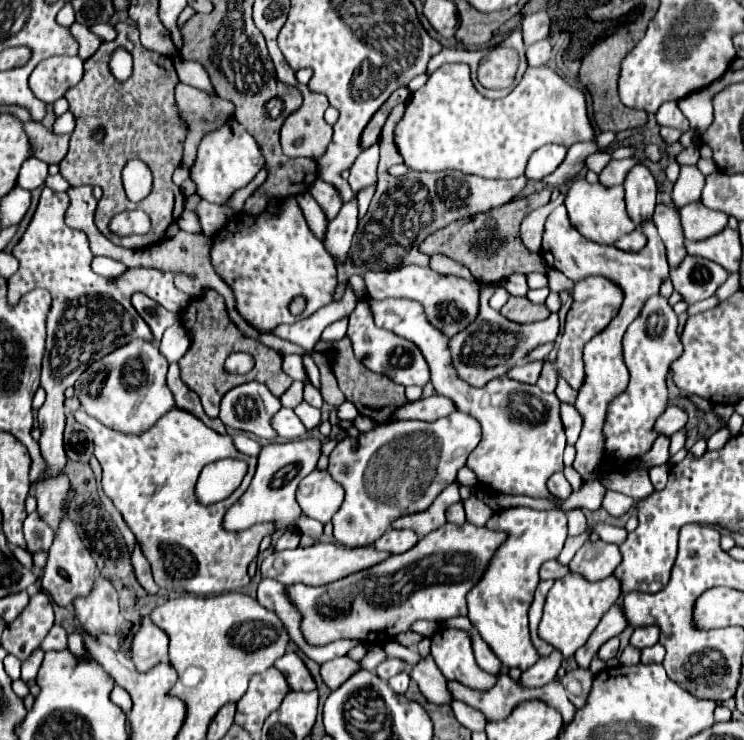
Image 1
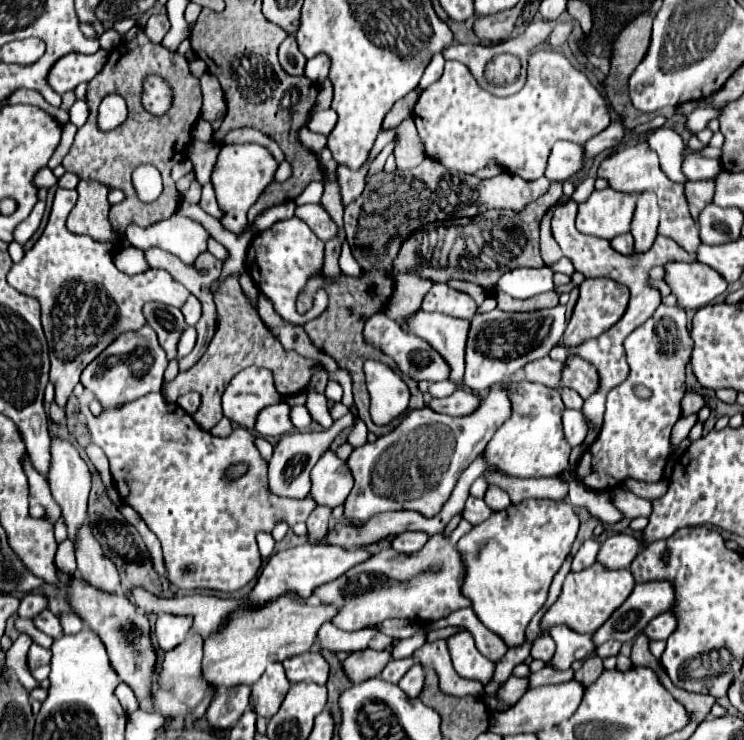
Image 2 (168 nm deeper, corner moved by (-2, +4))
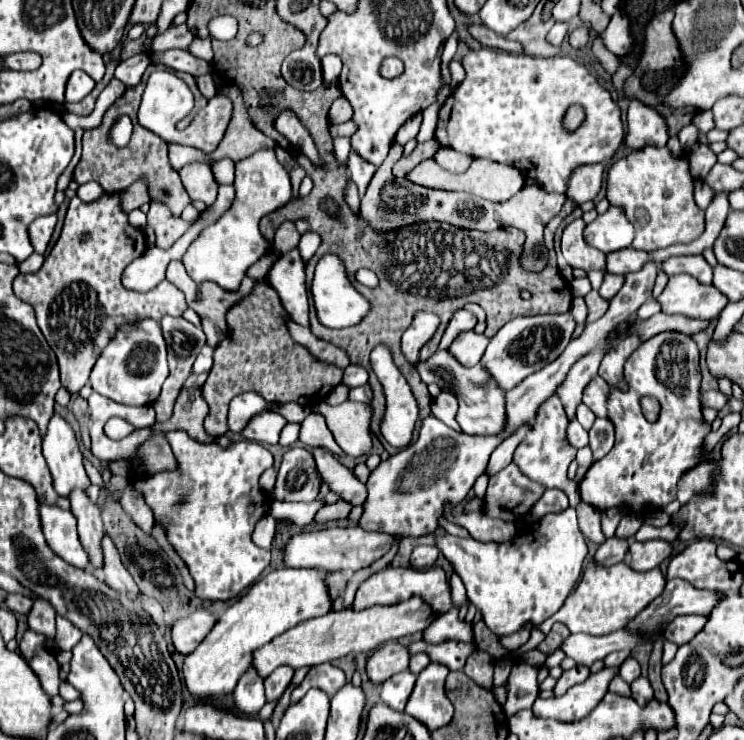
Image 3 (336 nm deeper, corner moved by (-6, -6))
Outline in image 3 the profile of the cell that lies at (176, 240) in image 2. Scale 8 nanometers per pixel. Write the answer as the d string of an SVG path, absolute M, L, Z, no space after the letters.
M260 150L254 156L236 162L234 188L236 198L230 210L226 210L222 218L218 218L214 224L204 228L182 258L190 278L196 284L216 282L218 286L230 292L238 290L248 268L254 262L258 262L268 250L272 250L270 242L258 230L260 218L282 208L282 204L292 200L290 176L286 168L276 160L274 150Z

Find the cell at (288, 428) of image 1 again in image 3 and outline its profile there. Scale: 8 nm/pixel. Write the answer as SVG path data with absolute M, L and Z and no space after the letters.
M264 410L262 414L256 414L254 418L250 418L250 422L246 424L246 428L240 432L246 440L254 440L260 444L278 444L280 438L280 430L284 428L286 420L276 414L276 412L268 412Z

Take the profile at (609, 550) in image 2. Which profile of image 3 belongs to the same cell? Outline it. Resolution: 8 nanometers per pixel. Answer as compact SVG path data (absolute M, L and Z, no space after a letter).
M666 540L632 542L630 554L628 554L628 564L638 572L646 572L646 570L658 568L670 556L672 556L672 544Z

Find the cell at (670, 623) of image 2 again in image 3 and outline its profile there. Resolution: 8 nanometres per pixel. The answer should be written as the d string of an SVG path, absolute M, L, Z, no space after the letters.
M690 614L690 616L678 616L674 618L666 630L664 630L664 636L672 642L676 642L678 646L690 642L698 630L702 630L702 626L706 624L706 616L698 616L698 614Z

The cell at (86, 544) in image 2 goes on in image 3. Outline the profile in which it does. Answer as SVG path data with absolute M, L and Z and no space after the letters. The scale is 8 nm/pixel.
M72 490L68 500L70 500L72 514L78 520L80 542L86 548L86 552L90 554L92 566L102 568L100 540L104 536L104 526L102 526L102 518L100 518L100 508L94 502L90 502L90 498L84 490Z

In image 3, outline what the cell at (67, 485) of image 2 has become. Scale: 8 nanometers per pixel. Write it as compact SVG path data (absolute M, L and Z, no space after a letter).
M54 414L48 422L46 436L42 438L42 454L60 496L68 496L74 488L86 490L90 486L76 434L72 426L58 414Z

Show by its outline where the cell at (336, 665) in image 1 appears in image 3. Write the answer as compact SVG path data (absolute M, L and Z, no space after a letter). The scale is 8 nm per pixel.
M386 642L382 648L378 648L366 664L368 676L374 684L380 684L388 680L390 676L402 672L408 668L410 662L410 652L408 646L402 646L398 642Z

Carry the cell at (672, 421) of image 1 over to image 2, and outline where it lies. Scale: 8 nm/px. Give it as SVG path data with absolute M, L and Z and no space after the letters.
M688 392L684 398L682 398L682 416L690 416L690 414L696 414L700 408L704 406L704 398L696 392Z

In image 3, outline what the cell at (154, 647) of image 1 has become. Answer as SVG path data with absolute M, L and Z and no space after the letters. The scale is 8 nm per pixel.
M196 610L186 618L180 618L172 626L172 640L176 646L176 652L190 654L196 650L196 646L208 636L212 626L216 624L216 618L210 610Z

